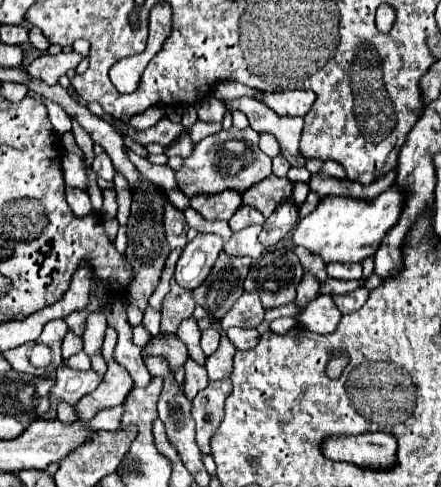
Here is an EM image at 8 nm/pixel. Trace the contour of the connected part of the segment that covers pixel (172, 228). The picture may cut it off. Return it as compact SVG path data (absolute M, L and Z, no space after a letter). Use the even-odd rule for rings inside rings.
M169 202L165 204L165 236L171 248L183 248L187 244L187 222L183 218L183 212L173 208Z

